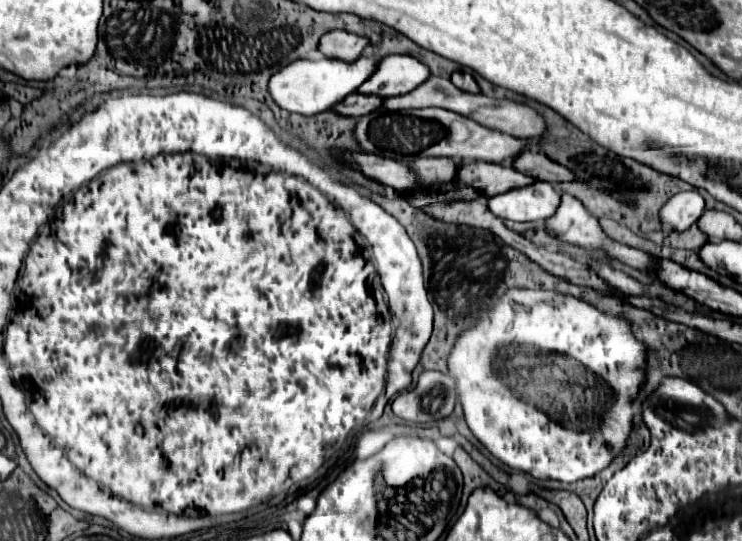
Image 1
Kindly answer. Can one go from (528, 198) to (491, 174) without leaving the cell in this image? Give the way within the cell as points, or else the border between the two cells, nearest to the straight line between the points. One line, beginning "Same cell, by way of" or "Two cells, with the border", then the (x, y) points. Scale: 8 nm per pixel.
Two cells, with the border (487, 199), (503, 193), (512, 192), (513, 189), (528, 188), (529, 185), (536, 184), (536, 181)

